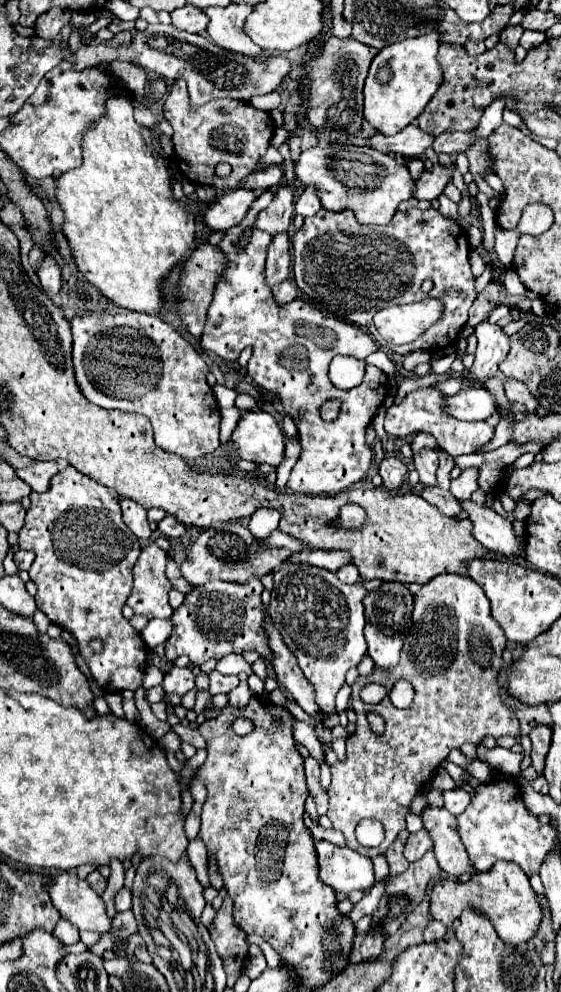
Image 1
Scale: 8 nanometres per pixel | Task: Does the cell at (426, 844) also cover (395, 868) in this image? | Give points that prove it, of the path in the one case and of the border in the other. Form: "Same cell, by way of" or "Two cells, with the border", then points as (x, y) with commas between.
Two cells, with the border (409, 864), (408, 861), (406, 861), (403, 852), (408, 837), (411, 834)

